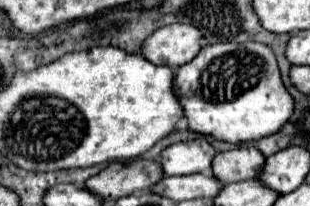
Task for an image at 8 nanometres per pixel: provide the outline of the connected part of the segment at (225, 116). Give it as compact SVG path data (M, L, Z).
M256 41L202 47L198 57L176 71L174 89L184 107L188 127L228 143L274 135L294 113L294 97L284 87L274 51Z

